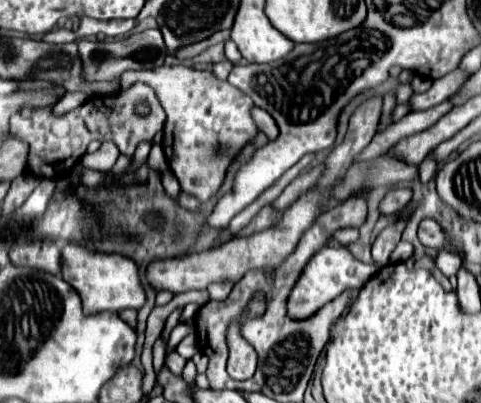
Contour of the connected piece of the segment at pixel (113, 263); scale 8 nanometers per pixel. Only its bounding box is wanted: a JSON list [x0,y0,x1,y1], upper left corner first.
[61,243,147,315]

